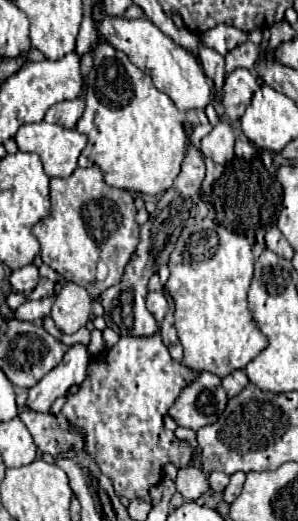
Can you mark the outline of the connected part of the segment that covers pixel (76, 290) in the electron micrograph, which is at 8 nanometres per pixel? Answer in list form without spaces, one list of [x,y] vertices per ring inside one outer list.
[[[67,282],[53,302],[51,318],[55,326],[63,334],[75,334],[81,326],[87,324],[89,314],[91,314],[91,298],[85,292],[85,288]]]

